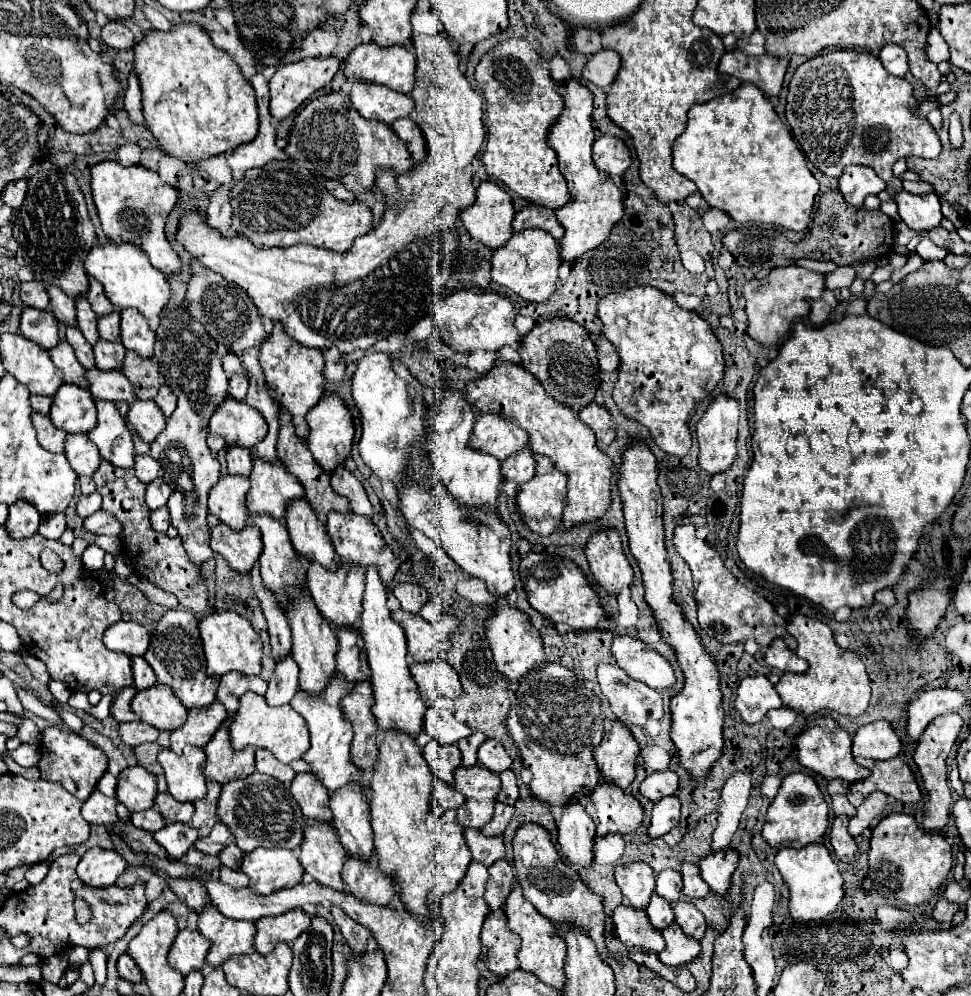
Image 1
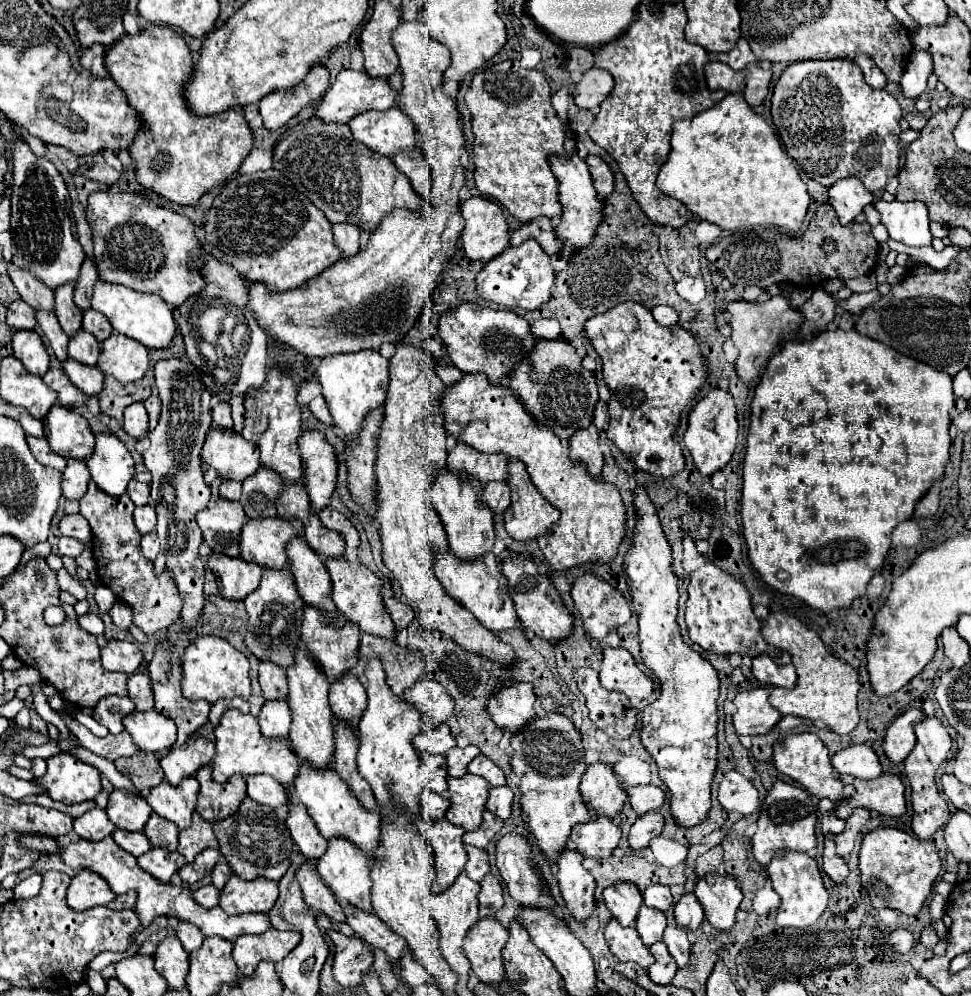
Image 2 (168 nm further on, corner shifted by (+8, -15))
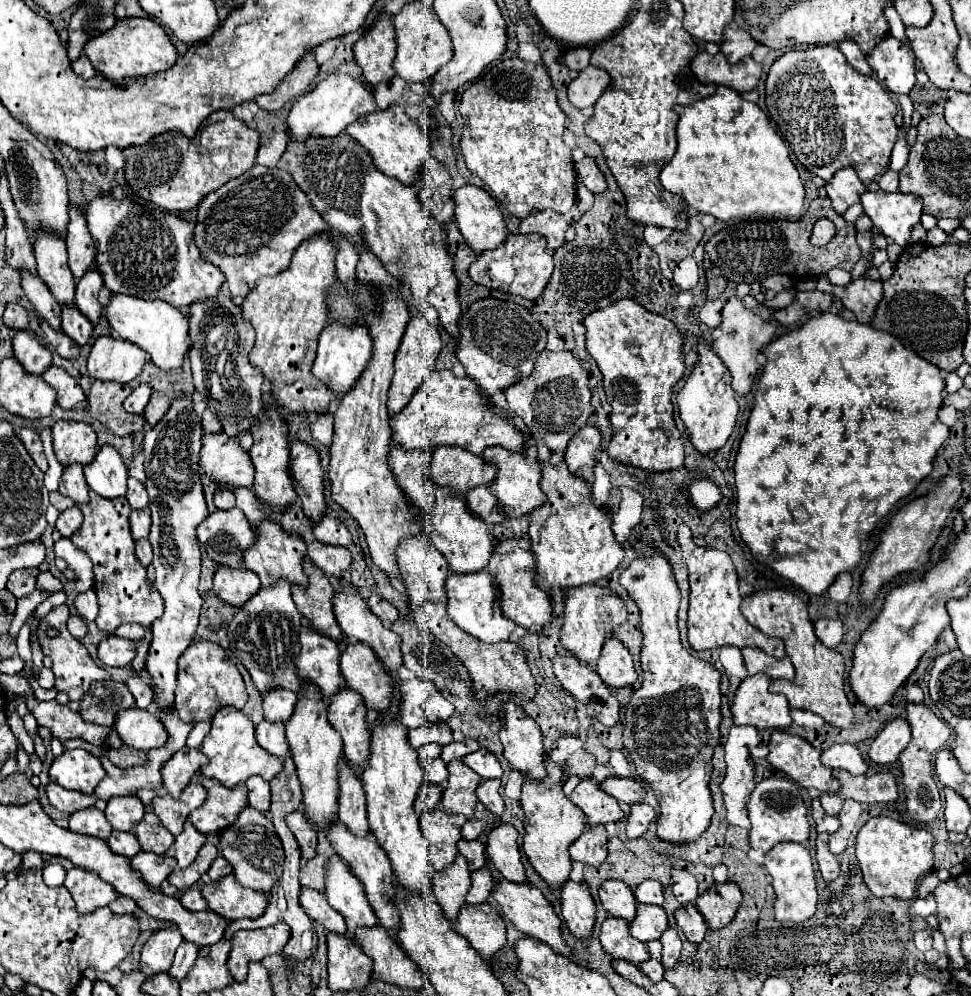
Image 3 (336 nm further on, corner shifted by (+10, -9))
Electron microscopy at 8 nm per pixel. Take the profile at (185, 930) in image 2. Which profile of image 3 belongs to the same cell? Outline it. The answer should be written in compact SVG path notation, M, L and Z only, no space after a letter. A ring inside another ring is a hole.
M183 941L183 945L175 953L175 961L173 961L173 967L169 969L169 975L183 979L193 967L195 959L197 959L197 945L193 945L191 941Z

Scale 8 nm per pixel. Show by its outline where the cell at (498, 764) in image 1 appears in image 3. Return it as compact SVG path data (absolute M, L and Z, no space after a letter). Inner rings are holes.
M477 749L475 753L465 755L463 763L467 767L471 767L475 773L479 773L483 779L495 779L495 777L503 775L499 759L491 751L487 751L487 749Z

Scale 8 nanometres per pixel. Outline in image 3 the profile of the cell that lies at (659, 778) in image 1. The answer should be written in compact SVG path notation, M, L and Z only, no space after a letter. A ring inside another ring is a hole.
M609 777L601 783L601 789L605 793L609 793L611 797L615 797L619 803L641 803L643 797L647 795L647 789L641 781L629 777L629 779L621 779L621 777Z

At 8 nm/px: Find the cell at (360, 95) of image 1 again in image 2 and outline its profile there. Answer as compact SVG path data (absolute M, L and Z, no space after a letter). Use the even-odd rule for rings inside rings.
M393 107L393 115L387 117L387 113L391 111L365 111L363 115L351 119L349 127L353 137L371 151L385 157L395 157L399 151L417 149L419 139L415 123L411 123L411 119L403 115L399 107Z

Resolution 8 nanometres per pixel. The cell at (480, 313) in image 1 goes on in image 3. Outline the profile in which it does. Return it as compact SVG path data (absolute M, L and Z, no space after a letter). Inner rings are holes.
M479 299L471 303L459 319L457 359L465 367L465 373L487 395L507 389L513 381L531 375L533 363L543 349L545 329L521 305L499 299Z

